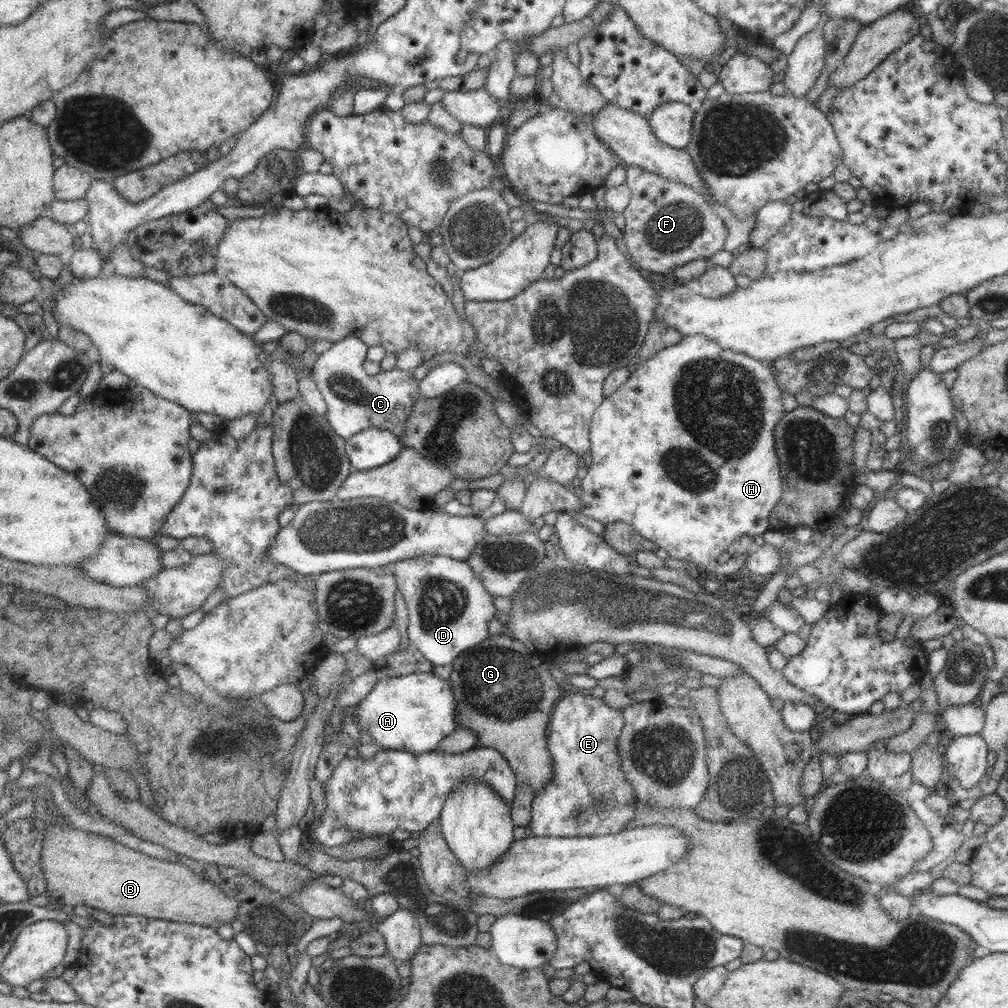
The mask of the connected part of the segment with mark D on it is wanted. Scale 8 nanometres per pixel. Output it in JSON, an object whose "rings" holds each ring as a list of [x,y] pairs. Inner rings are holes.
{"rings":[[[419,554],[389,566],[408,614],[406,628],[411,645],[434,666],[451,664],[461,652],[488,636],[487,624],[495,616],[493,595],[479,584],[463,561]]]}

